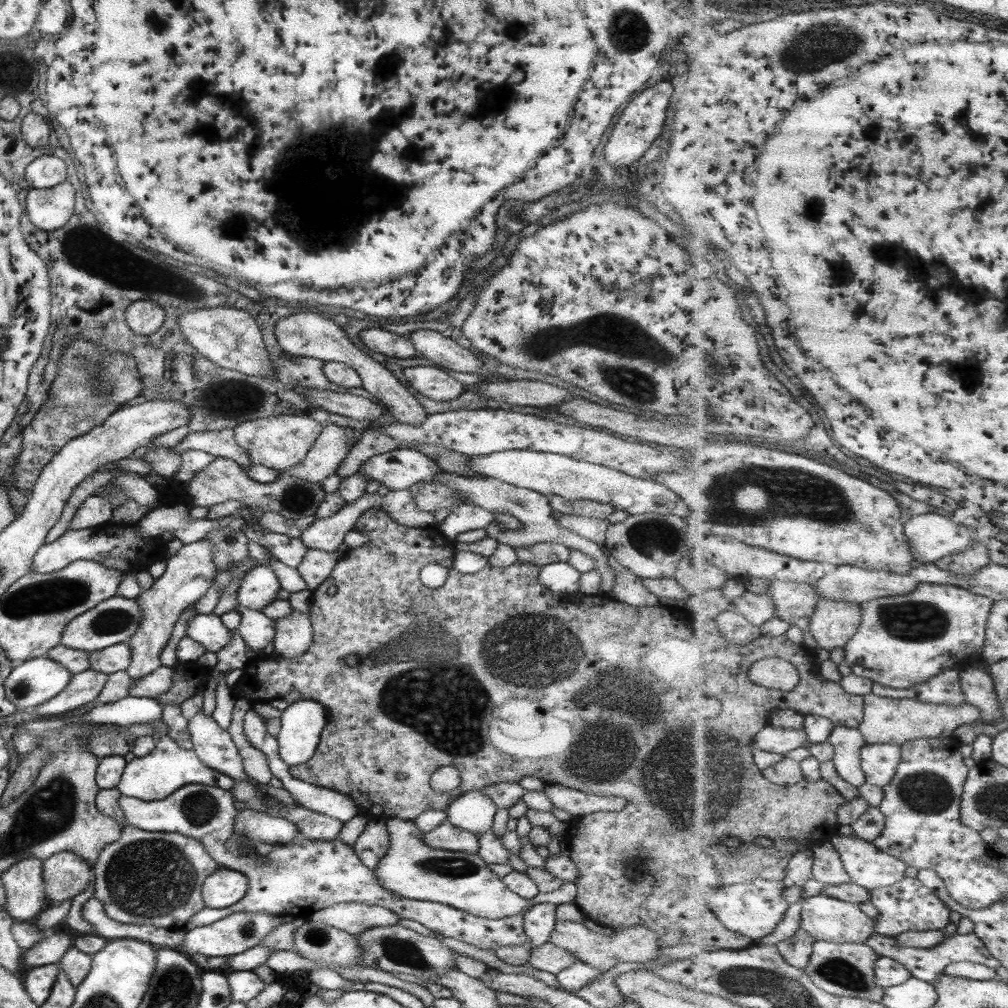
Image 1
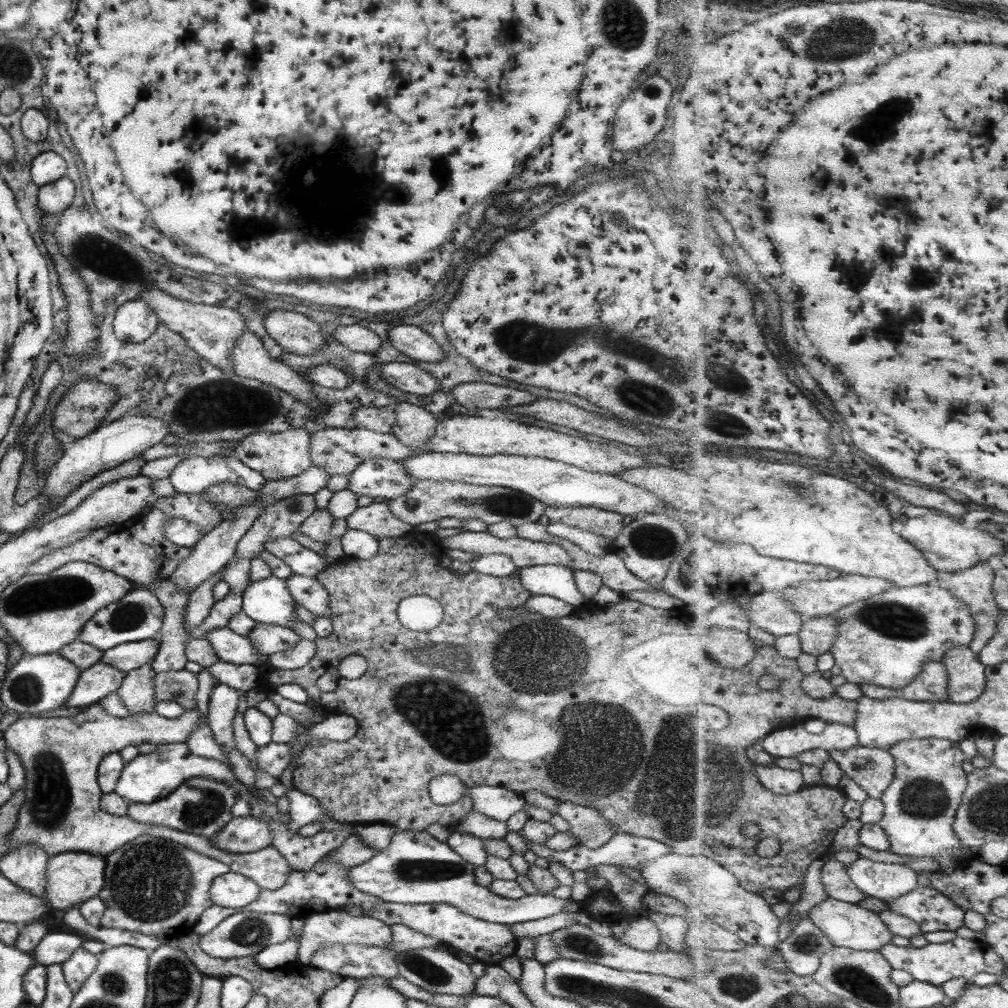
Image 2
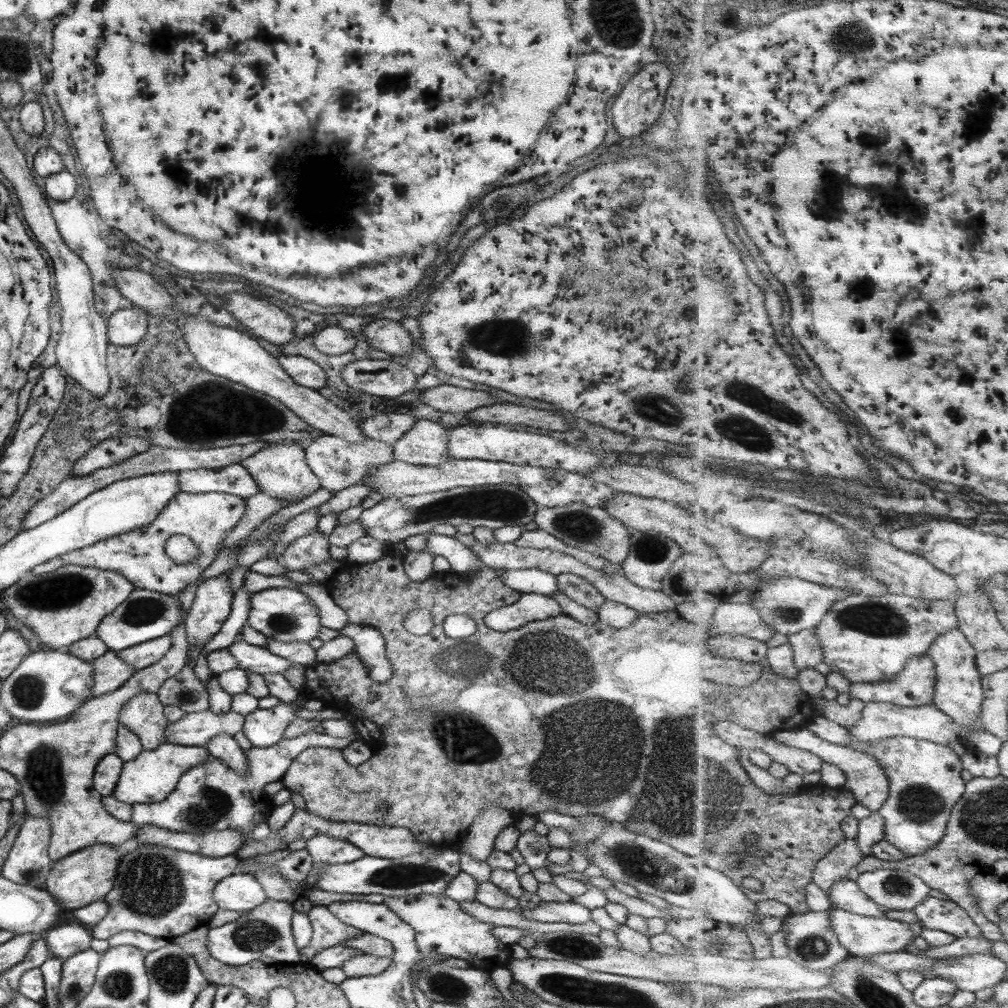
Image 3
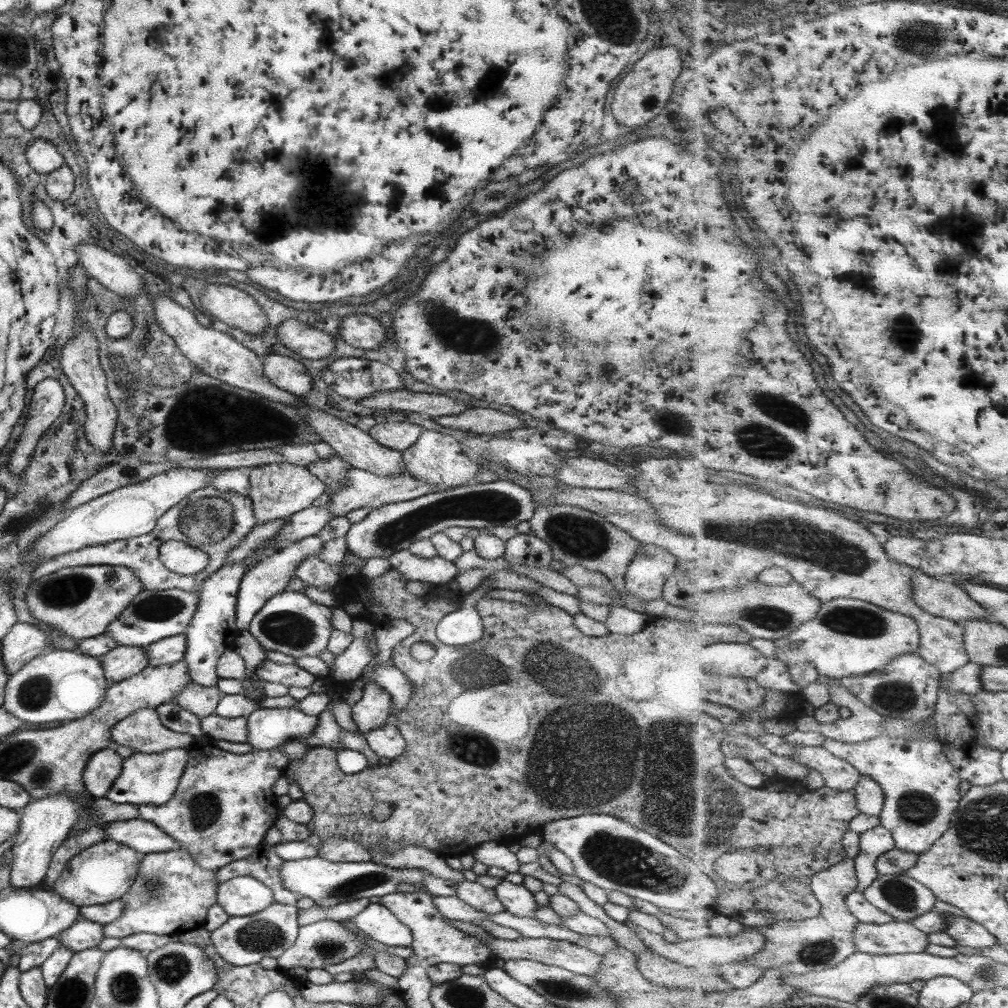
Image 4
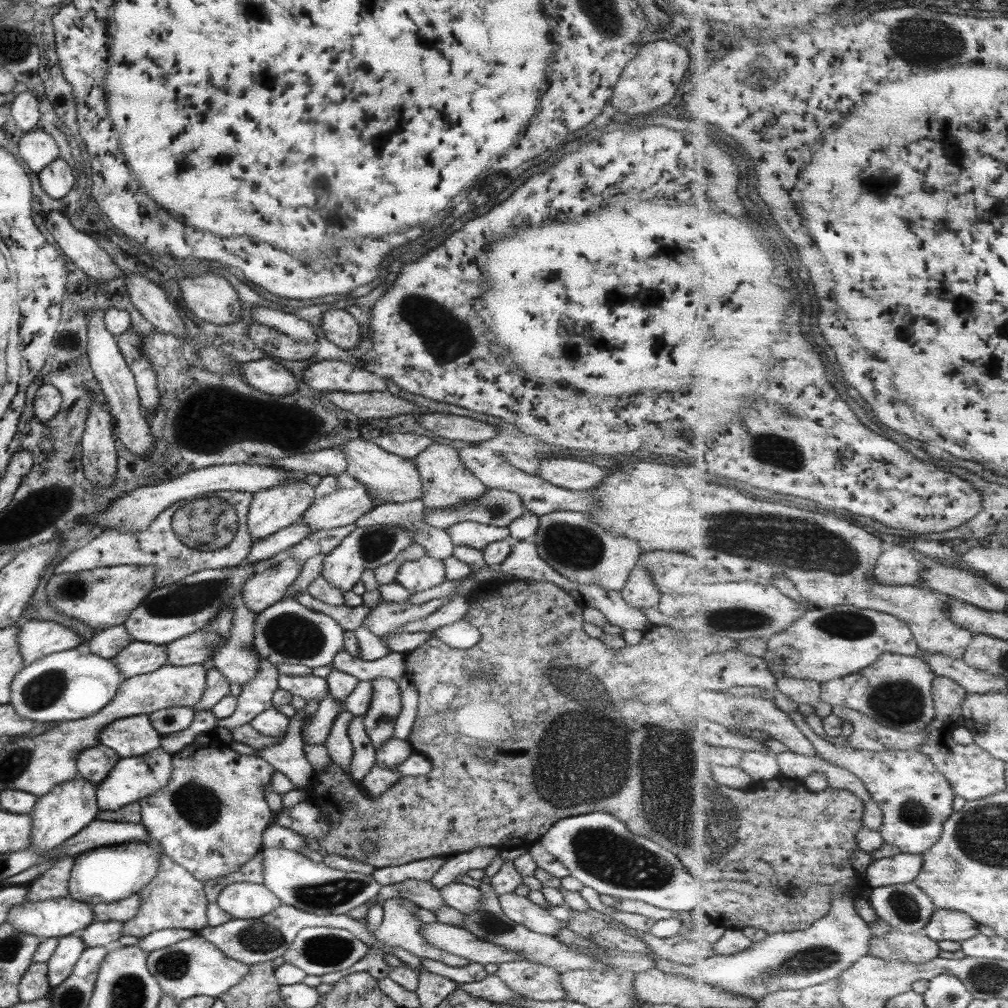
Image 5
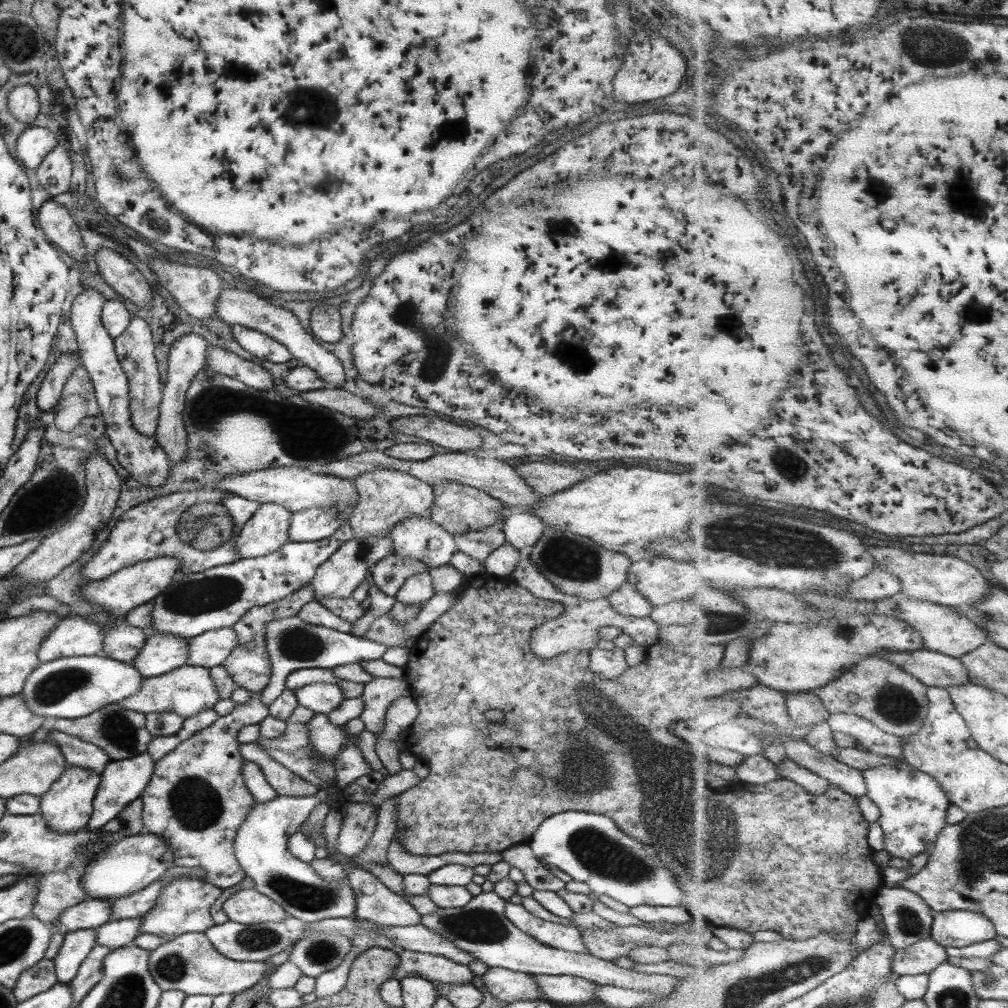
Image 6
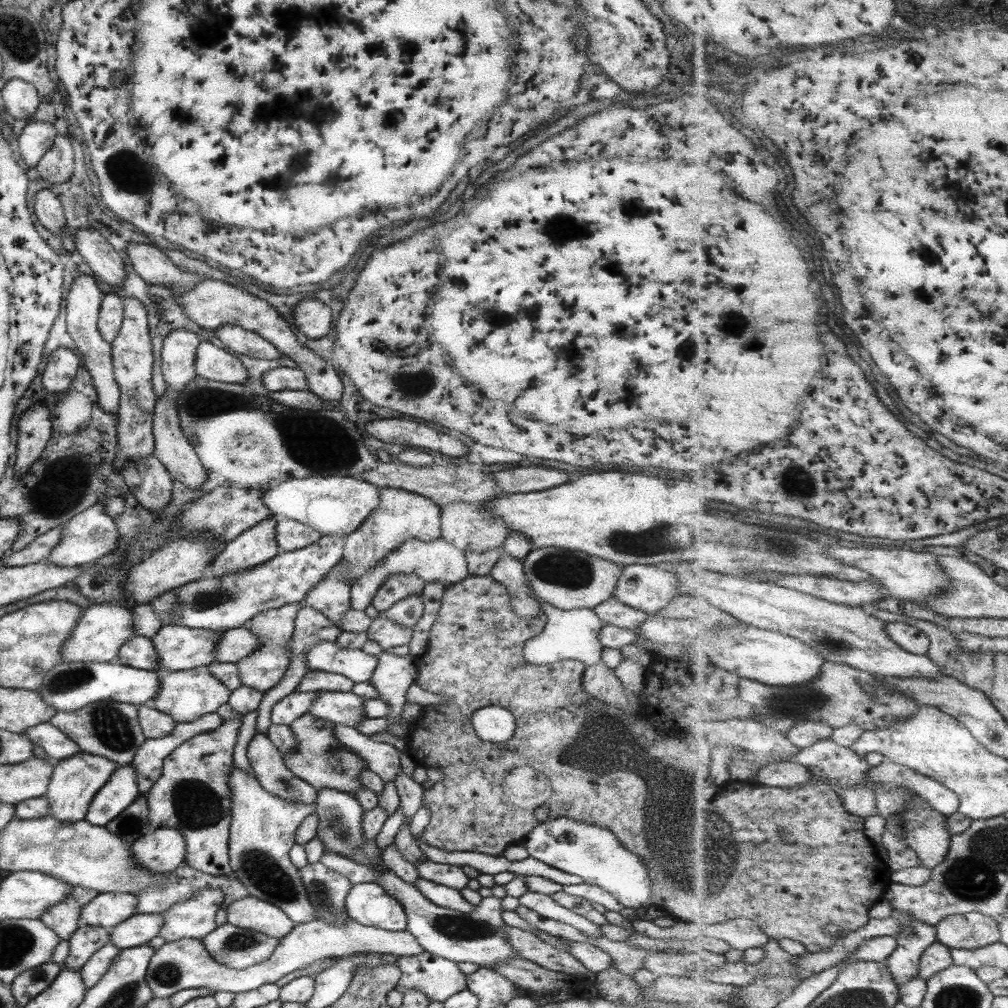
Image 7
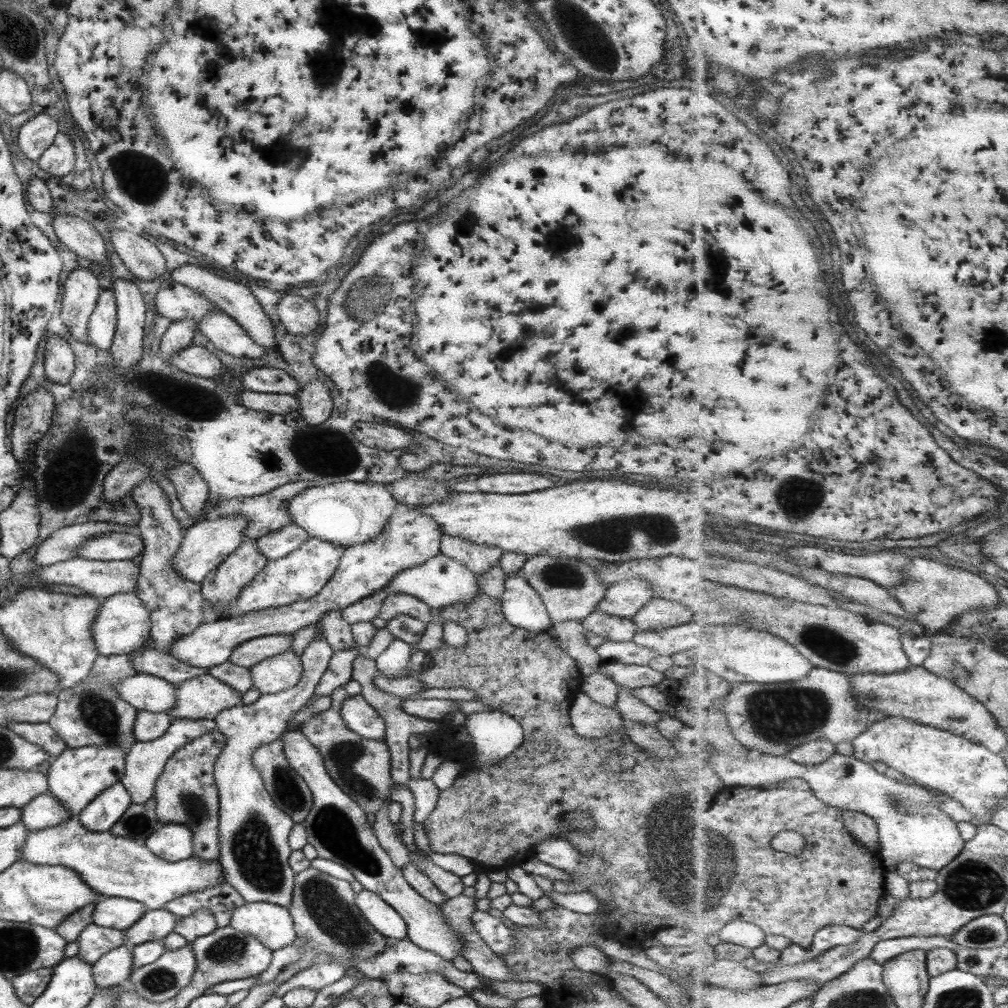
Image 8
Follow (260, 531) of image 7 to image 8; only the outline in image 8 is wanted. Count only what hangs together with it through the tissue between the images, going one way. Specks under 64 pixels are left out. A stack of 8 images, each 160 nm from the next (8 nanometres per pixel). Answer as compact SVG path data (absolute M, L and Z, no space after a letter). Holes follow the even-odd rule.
M246 539L200 582L202 599L212 608L222 608L265 566L267 559L257 551L255 539Z

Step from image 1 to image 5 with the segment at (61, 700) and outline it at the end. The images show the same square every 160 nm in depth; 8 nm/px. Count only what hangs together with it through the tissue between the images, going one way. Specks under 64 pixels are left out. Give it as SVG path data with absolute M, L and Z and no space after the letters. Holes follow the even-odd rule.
M131 641L112 658L113 664L125 678L157 670L166 664L164 645Z

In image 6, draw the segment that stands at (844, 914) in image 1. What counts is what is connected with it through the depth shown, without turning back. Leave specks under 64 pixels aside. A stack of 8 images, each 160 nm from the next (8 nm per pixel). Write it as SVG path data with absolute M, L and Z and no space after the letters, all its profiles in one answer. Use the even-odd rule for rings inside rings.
M932 938L900 948L893 957L893 970L899 975L931 974L949 960L948 948Z

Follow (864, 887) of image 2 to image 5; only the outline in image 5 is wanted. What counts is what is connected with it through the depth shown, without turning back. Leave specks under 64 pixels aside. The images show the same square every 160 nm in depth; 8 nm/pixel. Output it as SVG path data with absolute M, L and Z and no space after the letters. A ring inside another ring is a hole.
M914 882L871 889L869 900L880 918L901 932L923 932L938 909Z

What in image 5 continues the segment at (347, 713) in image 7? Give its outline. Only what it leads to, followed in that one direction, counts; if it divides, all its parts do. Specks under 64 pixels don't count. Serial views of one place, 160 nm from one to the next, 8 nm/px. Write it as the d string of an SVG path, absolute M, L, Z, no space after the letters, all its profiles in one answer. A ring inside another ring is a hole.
M311 673L305 676L291 676L290 674L278 674L278 688L298 696L303 700L321 700L328 694L326 680L313 676Z

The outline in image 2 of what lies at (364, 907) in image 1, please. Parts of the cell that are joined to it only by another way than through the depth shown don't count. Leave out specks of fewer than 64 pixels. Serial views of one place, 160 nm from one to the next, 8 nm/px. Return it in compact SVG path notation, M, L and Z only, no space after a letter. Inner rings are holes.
M339 909L322 910L310 914L305 920L300 936L298 949L296 952L296 960L301 965L308 965L310 956L327 944L361 944L365 946L383 947L392 942L395 928L390 925L383 924L380 920L375 920L367 914L359 916L349 916Z

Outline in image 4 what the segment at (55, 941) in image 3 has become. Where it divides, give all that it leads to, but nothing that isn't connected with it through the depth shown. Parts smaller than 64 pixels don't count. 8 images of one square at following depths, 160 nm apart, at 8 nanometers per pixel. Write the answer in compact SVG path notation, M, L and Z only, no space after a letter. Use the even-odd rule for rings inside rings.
M80 919L61 932L59 944L79 952L86 948L97 947L103 940L102 925Z

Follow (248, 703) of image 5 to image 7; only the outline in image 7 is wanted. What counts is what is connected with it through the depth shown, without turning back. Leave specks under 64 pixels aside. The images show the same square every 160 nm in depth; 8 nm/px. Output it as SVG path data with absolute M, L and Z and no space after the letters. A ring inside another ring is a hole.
M240 718L223 720L221 726L188 738L177 745L164 759L161 777L157 778L149 792L145 793L147 803L147 824L152 829L173 828L183 836L186 846L184 863L205 874L231 877L232 869L228 863L229 810L231 810L231 793L229 793L229 771L233 768L233 745L241 724Z

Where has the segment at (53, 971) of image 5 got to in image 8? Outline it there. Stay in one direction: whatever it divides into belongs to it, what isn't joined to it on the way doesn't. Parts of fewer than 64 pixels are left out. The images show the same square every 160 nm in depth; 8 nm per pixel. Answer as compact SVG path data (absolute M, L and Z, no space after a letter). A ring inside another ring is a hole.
M91 923L79 933L76 941L79 945L77 955L84 962L93 964L102 954L123 945L124 936L122 931L103 928Z

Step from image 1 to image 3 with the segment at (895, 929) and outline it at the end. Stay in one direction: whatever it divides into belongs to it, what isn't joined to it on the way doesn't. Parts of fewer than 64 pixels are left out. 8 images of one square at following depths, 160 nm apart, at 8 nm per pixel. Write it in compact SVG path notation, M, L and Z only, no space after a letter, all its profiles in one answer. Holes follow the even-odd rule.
M929 896L913 911L925 928L942 930L958 938L984 936L982 928L975 924L969 913L961 908L961 905L957 905L949 899L939 900L939 898Z

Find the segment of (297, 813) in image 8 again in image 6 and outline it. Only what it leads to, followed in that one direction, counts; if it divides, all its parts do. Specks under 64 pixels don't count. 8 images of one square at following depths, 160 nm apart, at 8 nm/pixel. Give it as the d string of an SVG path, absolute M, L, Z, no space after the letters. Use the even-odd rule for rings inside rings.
M257 743L240 744L239 754L243 761L253 762L259 768L265 781L277 796L313 796L318 790L269 758Z

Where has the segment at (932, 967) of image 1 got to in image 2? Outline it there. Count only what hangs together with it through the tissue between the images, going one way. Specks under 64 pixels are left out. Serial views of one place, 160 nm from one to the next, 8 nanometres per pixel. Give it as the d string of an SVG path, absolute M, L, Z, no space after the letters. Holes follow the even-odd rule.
M956 936L951 942L931 944L929 949L899 947L890 942L882 948L881 953L893 965L893 968L906 970L914 976L914 980L928 982L938 987L954 978L973 980L978 972L1003 974L1006 966L1004 958L987 942L968 940L961 936Z

